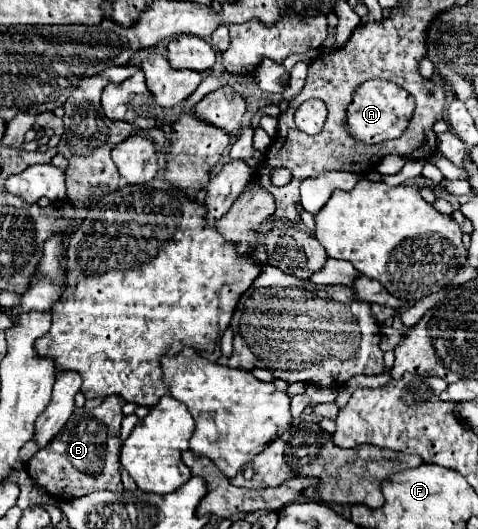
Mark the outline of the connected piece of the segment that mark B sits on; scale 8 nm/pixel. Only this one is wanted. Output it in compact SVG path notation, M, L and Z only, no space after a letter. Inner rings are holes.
M110 395L96 409L76 407L62 435L56 435L28 463L26 471L32 481L54 495L56 501L70 501L94 491L122 493L120 481L120 423L126 401L120 395Z

